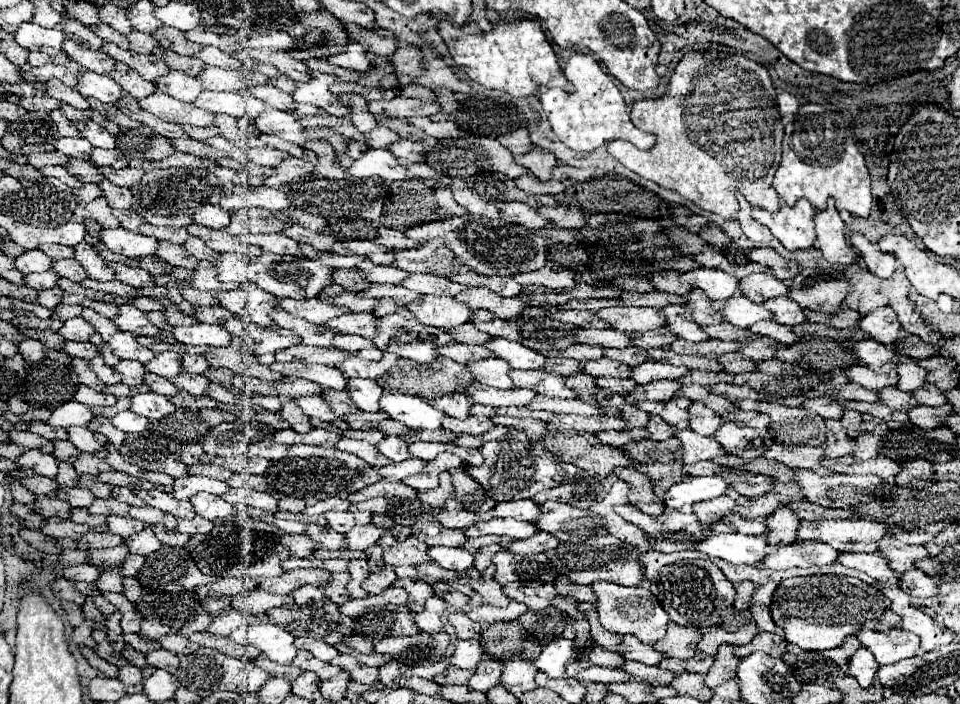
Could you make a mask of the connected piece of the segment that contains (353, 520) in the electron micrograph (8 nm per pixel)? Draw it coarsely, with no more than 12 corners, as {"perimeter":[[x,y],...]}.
{"perimeter":[[325,512],[327,526],[335,532],[349,532],[357,524],[369,524],[371,514]]}

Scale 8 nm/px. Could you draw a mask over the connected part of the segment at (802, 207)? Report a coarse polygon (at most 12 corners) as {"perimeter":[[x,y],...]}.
{"perimeter":[[799,200],[771,214],[753,208],[787,250],[815,244],[813,206]]}

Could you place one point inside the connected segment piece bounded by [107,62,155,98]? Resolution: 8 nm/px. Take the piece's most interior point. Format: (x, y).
(129, 80)

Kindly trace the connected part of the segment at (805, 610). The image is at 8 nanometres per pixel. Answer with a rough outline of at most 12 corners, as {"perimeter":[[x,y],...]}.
{"perimeter":[[849,576],[783,580],[771,618],[803,650],[855,628],[899,624],[889,600]]}

